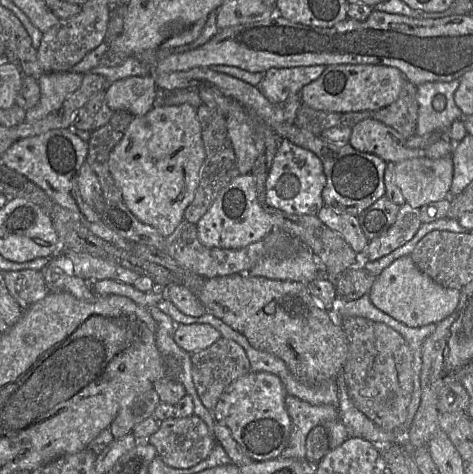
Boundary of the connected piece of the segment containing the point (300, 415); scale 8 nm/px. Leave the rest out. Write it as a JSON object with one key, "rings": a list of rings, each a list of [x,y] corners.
{"rings":[[[287,394],[285,407],[291,420],[288,443],[281,452],[281,458],[306,458],[306,439],[317,425],[340,419],[340,413],[332,405],[313,405]]]}

